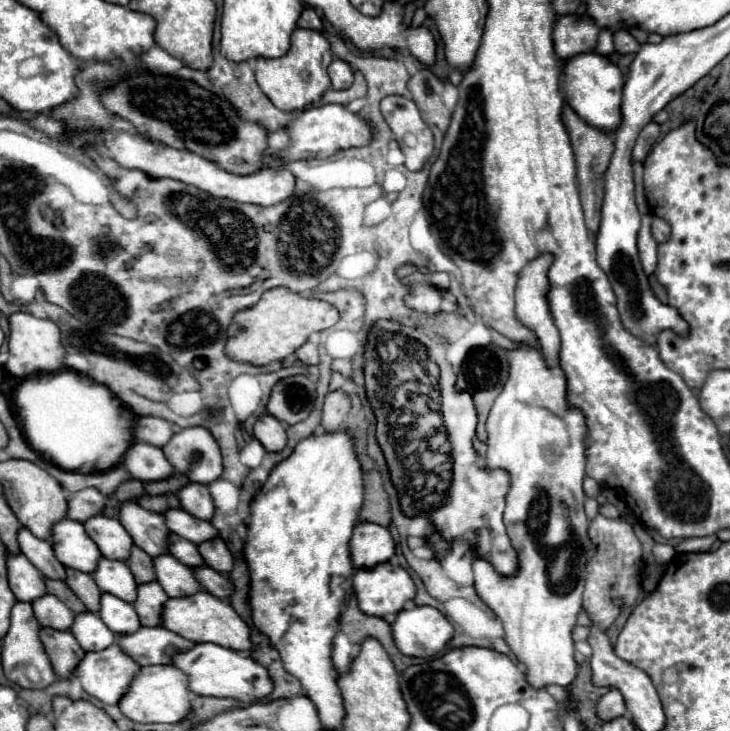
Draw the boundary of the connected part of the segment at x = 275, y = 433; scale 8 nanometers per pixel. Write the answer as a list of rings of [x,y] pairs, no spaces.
[[[265,414],[255,422],[253,434],[267,452],[281,452],[287,444],[285,426],[279,420],[275,420],[271,414]]]

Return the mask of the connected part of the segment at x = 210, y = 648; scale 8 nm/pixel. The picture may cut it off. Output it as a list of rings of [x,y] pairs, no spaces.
[[[197,644],[191,652],[175,656],[173,666],[177,666],[181,672],[189,676],[189,690],[199,696],[217,696],[235,700],[241,700],[243,696],[253,696],[255,700],[263,700],[273,692],[273,682],[267,668],[263,668],[259,662],[241,652],[217,644]]]

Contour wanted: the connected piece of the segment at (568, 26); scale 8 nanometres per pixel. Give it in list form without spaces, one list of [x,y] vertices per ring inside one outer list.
[[[561,16],[553,30],[553,44],[559,62],[565,64],[569,58],[577,54],[593,52],[597,36],[599,28],[589,18],[583,18],[579,22],[575,16]]]

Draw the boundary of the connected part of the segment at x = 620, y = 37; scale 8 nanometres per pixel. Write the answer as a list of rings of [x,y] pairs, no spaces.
[[[619,30],[613,34],[615,38],[615,50],[619,54],[633,54],[639,50],[639,42],[627,32],[627,30]]]

